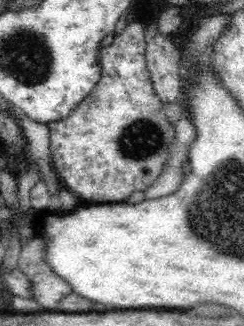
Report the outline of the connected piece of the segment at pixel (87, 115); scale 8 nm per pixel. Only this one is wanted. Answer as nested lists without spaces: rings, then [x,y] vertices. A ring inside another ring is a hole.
[[[128,22],[126,30],[116,35],[108,48],[101,47],[97,52],[98,62],[102,64],[99,83],[66,118],[46,124],[54,172],[58,174],[61,186],[76,194],[77,201],[124,202],[130,194],[145,191],[164,172],[175,128],[166,118],[163,102],[158,98],[147,70],[145,27],[138,22]]]

